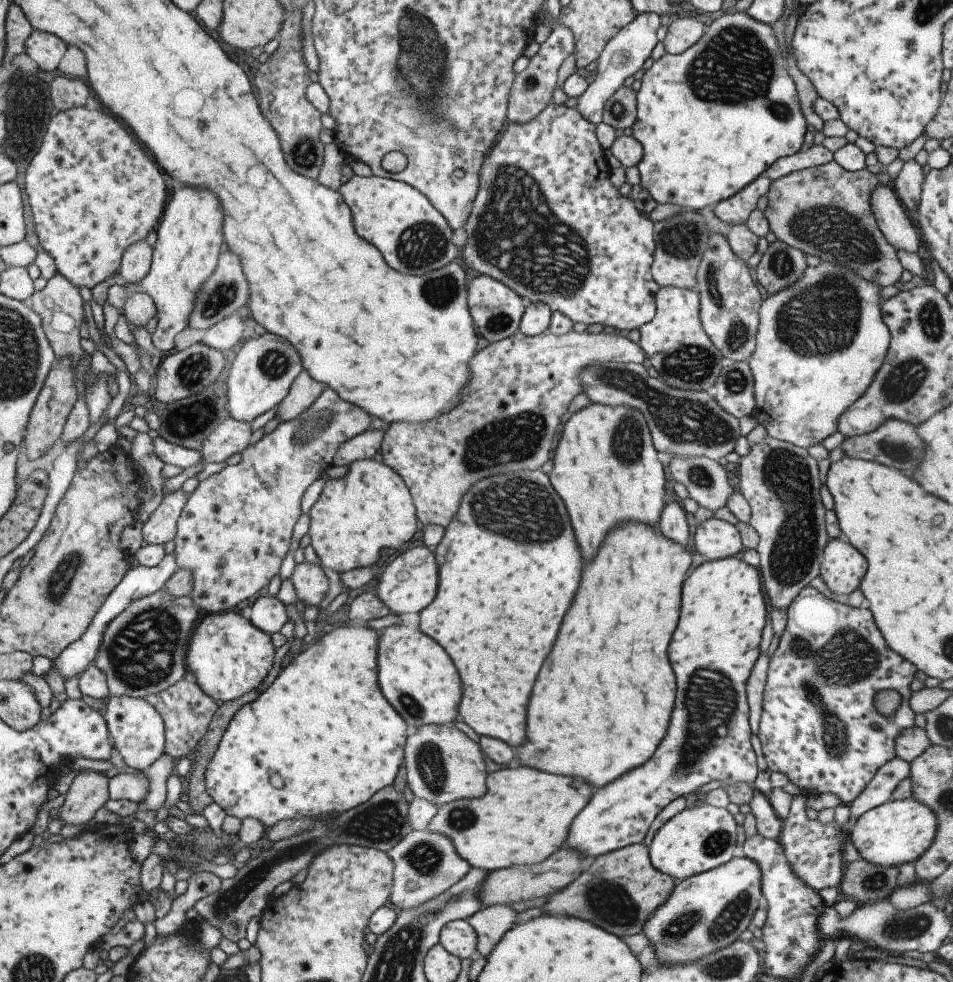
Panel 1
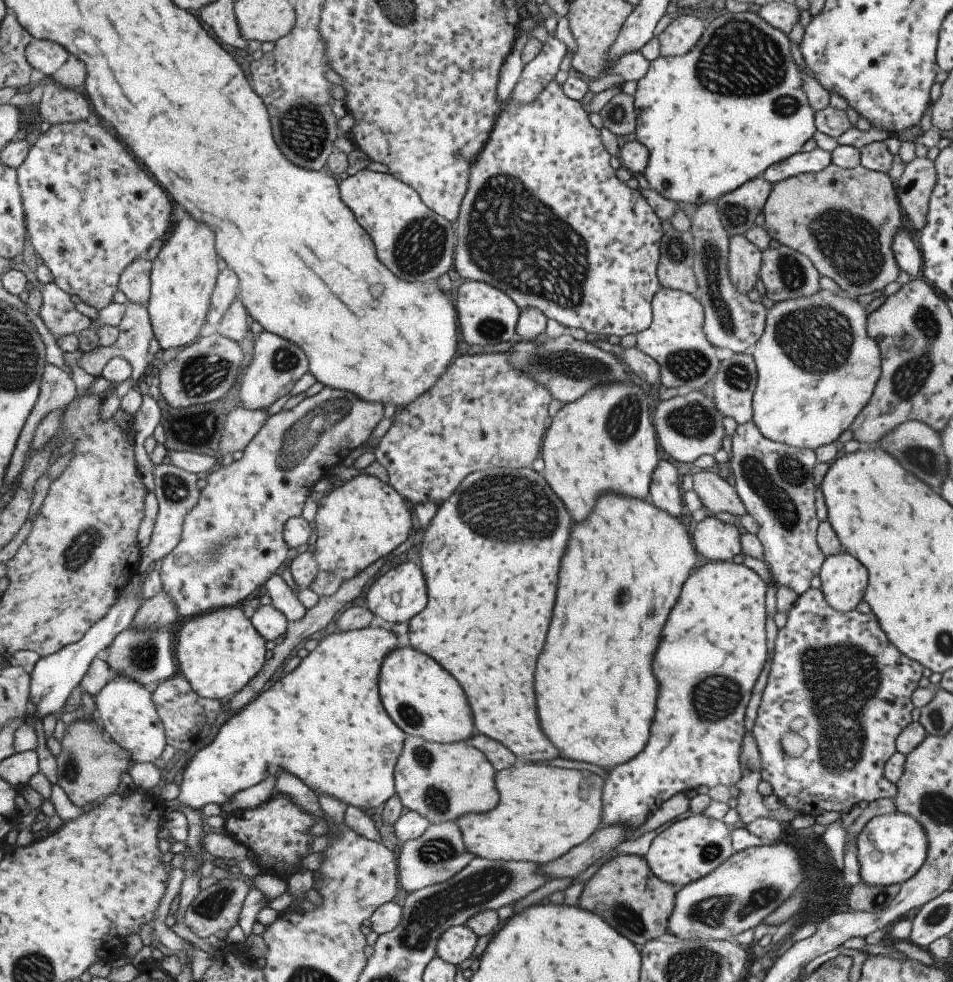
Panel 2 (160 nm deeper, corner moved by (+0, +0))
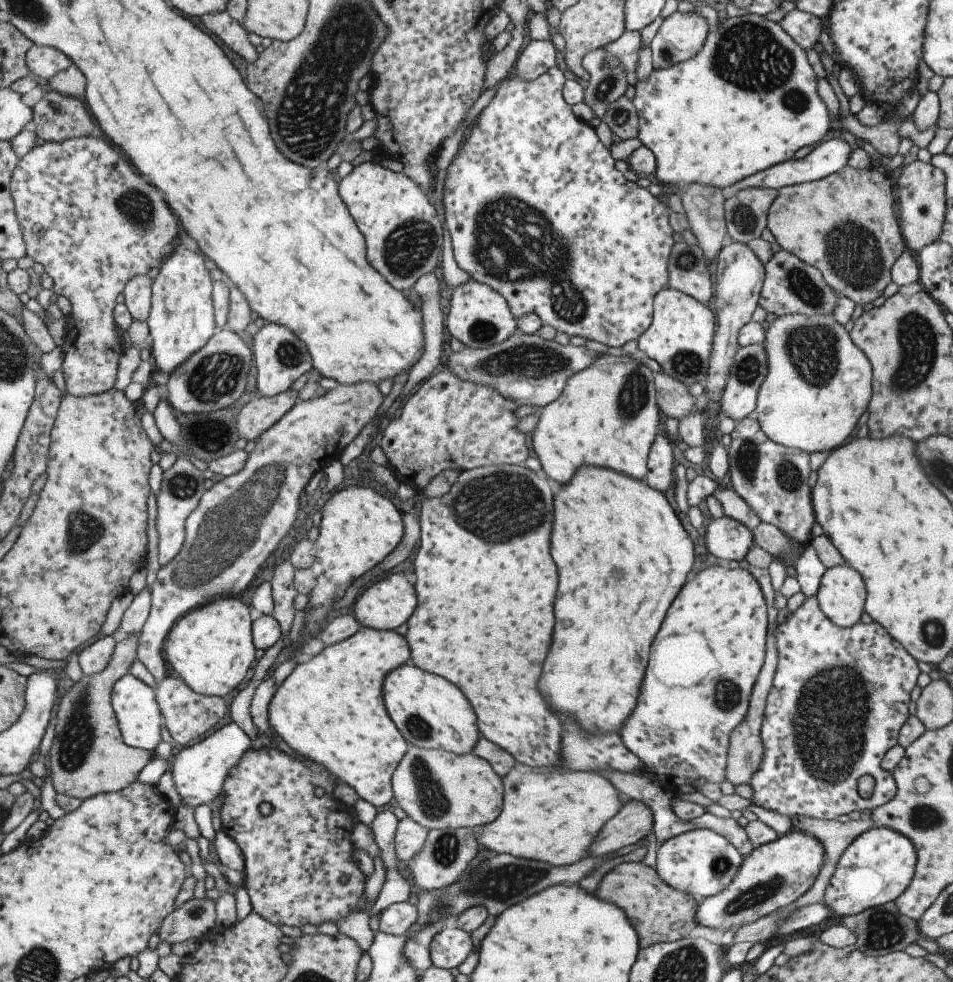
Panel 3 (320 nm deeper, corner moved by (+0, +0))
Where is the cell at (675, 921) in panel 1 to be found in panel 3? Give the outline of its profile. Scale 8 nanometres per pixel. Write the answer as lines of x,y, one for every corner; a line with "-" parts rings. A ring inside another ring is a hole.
788,831
778,835
775,840
759,845
742,857
741,864
734,874
733,880
722,890
711,897
705,897
701,904
698,904
694,913
696,921
701,926
709,928
727,928
732,924
743,926
752,923
758,918
765,917
777,909
783,909
788,904
795,902
812,884
821,870
825,856
823,845
808,833
801,831

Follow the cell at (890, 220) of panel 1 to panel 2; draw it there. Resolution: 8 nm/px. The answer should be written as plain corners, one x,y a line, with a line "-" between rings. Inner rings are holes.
900,226
897,234
893,236
891,250
897,268
900,271
909,274
910,278
921,276
922,261
920,252
915,247
915,244
913,244
913,240
911,240
909,233
903,226

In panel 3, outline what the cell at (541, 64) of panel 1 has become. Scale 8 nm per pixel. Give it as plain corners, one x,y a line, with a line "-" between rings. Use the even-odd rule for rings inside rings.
526,39
514,62
515,76
525,82
555,67
555,48
550,39

